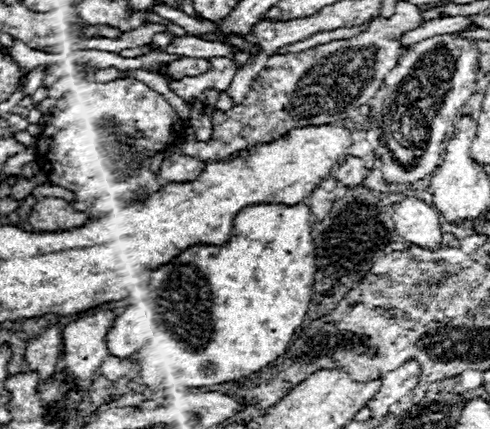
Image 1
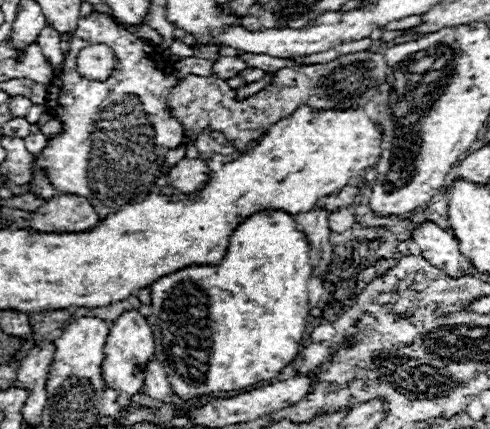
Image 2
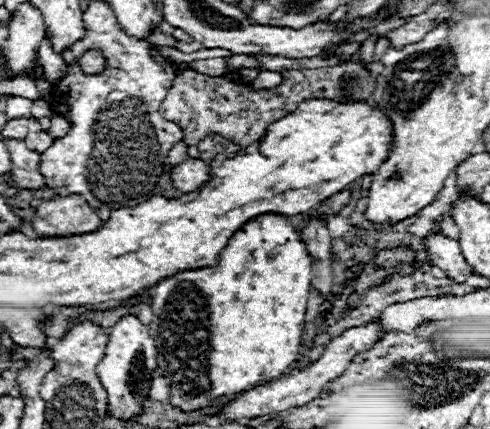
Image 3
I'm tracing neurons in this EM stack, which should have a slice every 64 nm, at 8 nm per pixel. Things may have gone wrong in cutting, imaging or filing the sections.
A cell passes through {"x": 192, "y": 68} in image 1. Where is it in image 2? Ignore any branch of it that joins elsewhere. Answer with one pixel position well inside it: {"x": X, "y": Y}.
{"x": 224, "y": 68}

